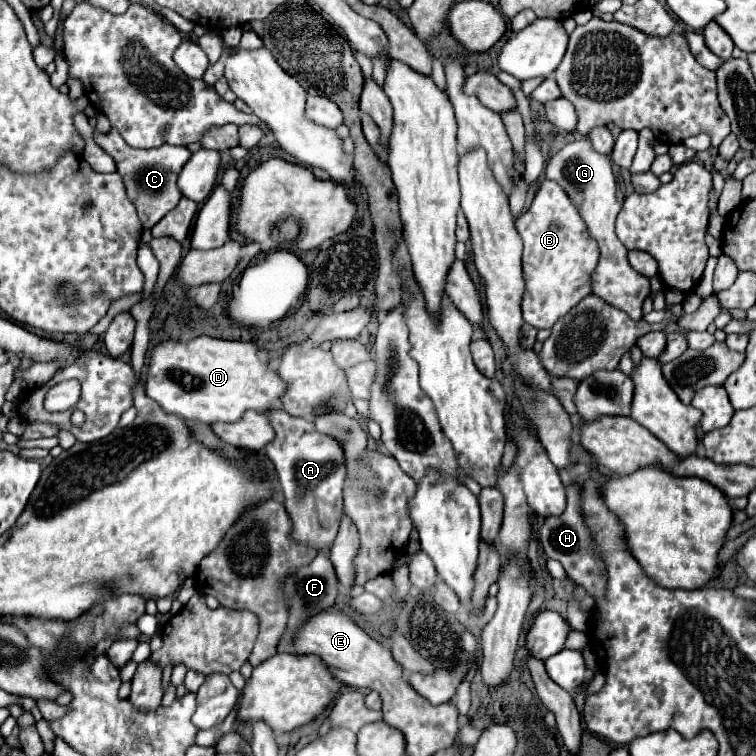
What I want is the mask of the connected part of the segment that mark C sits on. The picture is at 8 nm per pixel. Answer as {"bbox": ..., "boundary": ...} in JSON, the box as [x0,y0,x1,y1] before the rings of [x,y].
{"bbox":[94,128,190,230],"boundary":[[[114,128],[106,134],[94,132],[94,140],[98,142],[100,148],[104,148],[116,160],[118,174],[124,178],[126,192],[128,192],[130,200],[136,204],[138,218],[144,228],[150,230],[158,220],[162,220],[170,210],[176,208],[178,200],[182,198],[180,190],[176,188],[176,178],[180,174],[180,168],[186,164],[186,160],[190,156],[190,150],[186,146],[162,144],[160,148],[140,150],[140,148],[128,146]]]}

